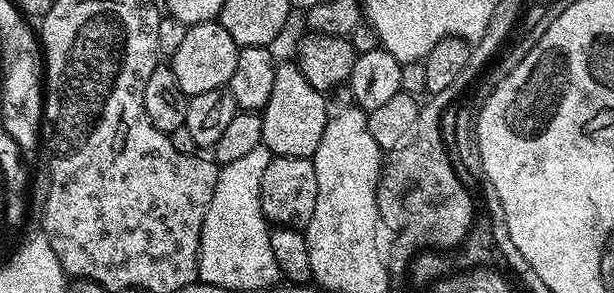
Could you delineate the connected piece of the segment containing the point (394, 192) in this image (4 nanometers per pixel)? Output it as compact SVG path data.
M458 83L445 86L445 90L428 95L427 104L426 100L420 103L410 136L399 147L390 149L379 173L377 206L398 247L400 244L414 250L454 249L463 243L475 221L477 209L451 165L453 156L448 145L443 145L443 132L439 129L447 103L457 99L460 90Z

